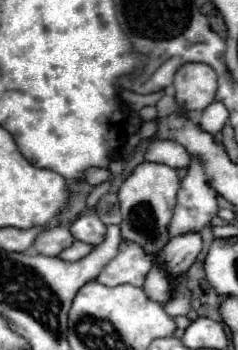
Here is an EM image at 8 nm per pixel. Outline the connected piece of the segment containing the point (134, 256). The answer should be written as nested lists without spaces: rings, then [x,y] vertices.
[[[122,242],[116,258],[108,262],[108,266],[96,280],[106,286],[118,286],[118,284],[142,286],[152,264],[154,258],[150,258],[138,244]]]

